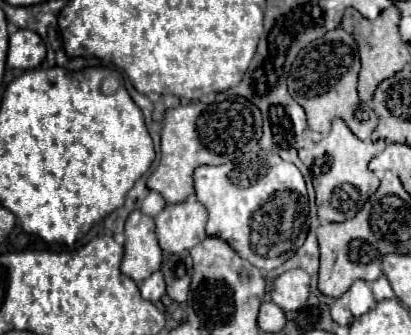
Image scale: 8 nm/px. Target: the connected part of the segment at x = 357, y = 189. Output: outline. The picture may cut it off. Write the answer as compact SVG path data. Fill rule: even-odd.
M335 119L331 131L323 139L323 145L325 145L325 155L327 155L325 167L319 167L319 169L311 167L313 187L317 193L317 215L319 219L341 223L341 221L355 217L355 213L363 207L363 203L377 191L379 179L367 169L367 163L385 149L385 141L379 139L379 141L365 143L357 139L341 119ZM357 157L359 157L359 163L357 163Z

